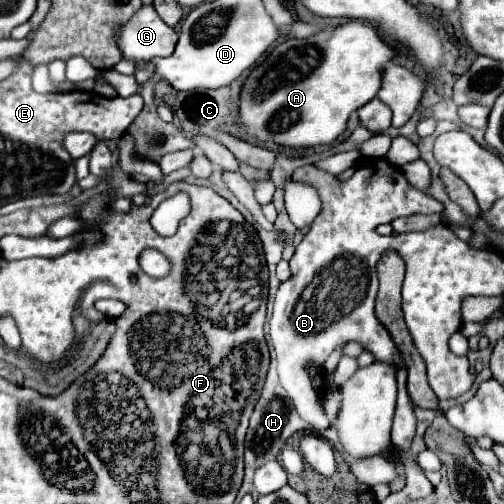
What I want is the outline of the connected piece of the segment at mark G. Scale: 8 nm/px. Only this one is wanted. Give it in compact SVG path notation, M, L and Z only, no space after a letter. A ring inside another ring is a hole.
M141 7L119 31L117 35L119 49L125 59L133 59L137 65L135 79L137 83L145 83L153 75L153 57L169 57L177 45L177 33L173 27L161 21L155 9ZM139 61L147 65L141 67Z

